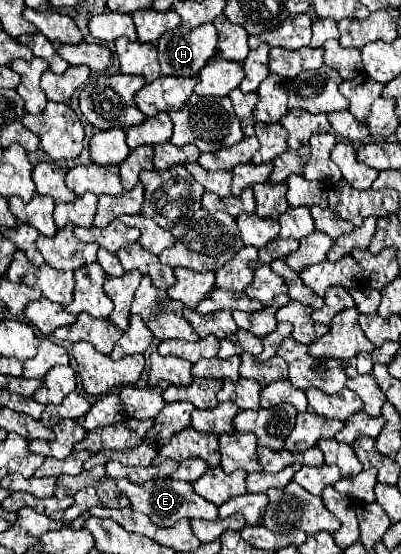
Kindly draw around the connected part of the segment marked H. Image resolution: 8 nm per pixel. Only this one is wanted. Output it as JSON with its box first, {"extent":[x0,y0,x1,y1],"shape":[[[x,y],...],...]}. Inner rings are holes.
{"extent":[158,24,216,76],"shape":[[[214,24],[198,26],[196,30],[168,30],[158,38],[158,58],[166,76],[198,76],[206,62],[216,52]]]}

